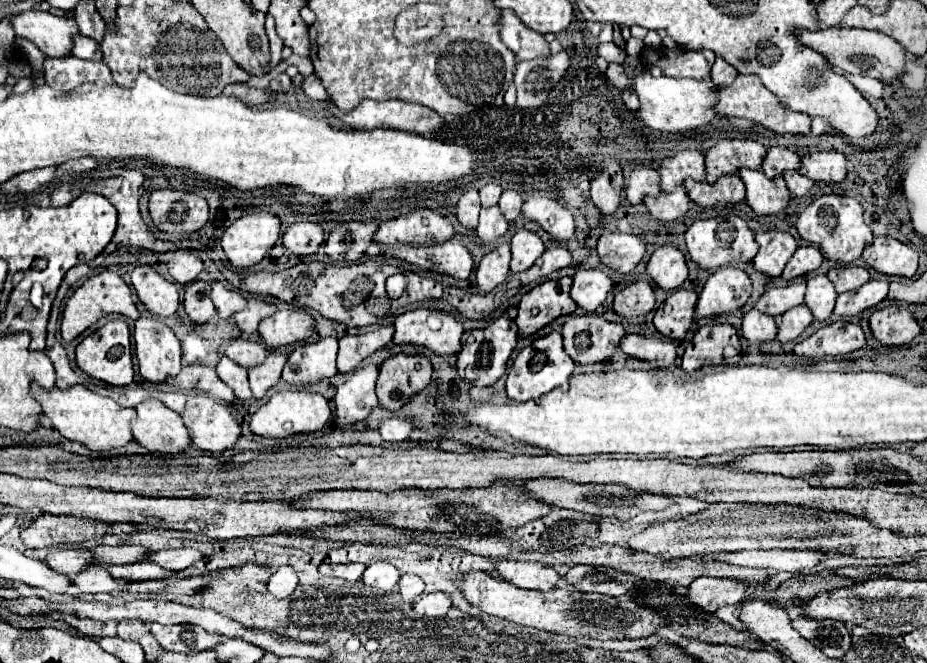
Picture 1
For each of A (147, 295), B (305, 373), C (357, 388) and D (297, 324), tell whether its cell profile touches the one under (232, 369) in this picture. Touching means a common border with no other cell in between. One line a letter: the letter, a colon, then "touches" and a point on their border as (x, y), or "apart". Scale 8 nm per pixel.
A: apart
B: apart
C: apart
D: apart

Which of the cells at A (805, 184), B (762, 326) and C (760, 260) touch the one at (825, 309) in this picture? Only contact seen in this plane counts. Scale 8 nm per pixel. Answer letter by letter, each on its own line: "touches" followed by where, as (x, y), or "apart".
A: apart
B: apart
C: apart

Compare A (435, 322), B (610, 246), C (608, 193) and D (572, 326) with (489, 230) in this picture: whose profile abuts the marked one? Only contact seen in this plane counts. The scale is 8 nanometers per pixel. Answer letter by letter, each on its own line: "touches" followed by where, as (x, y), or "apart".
A: apart
B: apart
C: apart
D: apart

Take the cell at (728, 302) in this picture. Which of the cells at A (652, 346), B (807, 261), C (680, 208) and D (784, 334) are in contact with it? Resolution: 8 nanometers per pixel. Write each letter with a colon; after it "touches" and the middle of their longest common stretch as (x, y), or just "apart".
A: apart
B: apart
C: apart
D: apart

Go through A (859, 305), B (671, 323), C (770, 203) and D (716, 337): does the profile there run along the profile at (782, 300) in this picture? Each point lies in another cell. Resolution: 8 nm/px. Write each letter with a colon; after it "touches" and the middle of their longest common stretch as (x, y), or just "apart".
A: apart
B: apart
C: apart
D: apart

